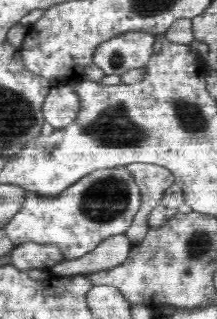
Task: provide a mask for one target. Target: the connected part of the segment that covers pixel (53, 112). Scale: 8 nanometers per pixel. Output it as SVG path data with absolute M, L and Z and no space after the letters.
M54 84L43 104L45 122L55 129L68 126L78 114L80 95L73 84Z

